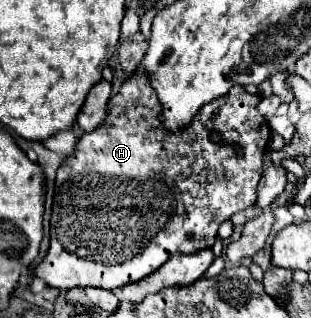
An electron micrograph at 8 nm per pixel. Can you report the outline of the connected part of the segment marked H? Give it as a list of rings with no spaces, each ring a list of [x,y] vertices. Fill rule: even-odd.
[[[137,72],[131,76],[109,100],[105,122],[93,132],[85,132],[73,154],[67,156],[57,170],[49,230],[51,244],[33,274],[57,290],[75,286],[113,290],[149,276],[173,254],[211,248],[219,224],[229,220],[231,214],[253,206],[257,200],[257,184],[263,172],[261,156],[269,146],[271,134],[267,120],[257,112],[259,100],[259,94],[249,94],[243,86],[235,86],[229,94],[205,104],[193,124],[183,132],[171,134],[159,122],[159,100],[145,74]],[[213,132],[217,132],[225,144],[213,142]],[[233,144],[241,146],[243,158],[235,156]]]

